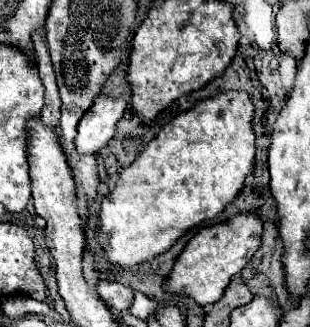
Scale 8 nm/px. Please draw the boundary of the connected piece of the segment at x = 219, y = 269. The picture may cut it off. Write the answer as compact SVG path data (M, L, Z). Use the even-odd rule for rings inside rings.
M254 213L236 215L224 223L204 227L188 241L184 251L178 255L168 279L164 281L164 291L172 295L184 293L186 297L192 297L200 307L214 305L222 297L230 279L240 273L244 265L252 259L252 255L260 247L260 239L262 221Z

